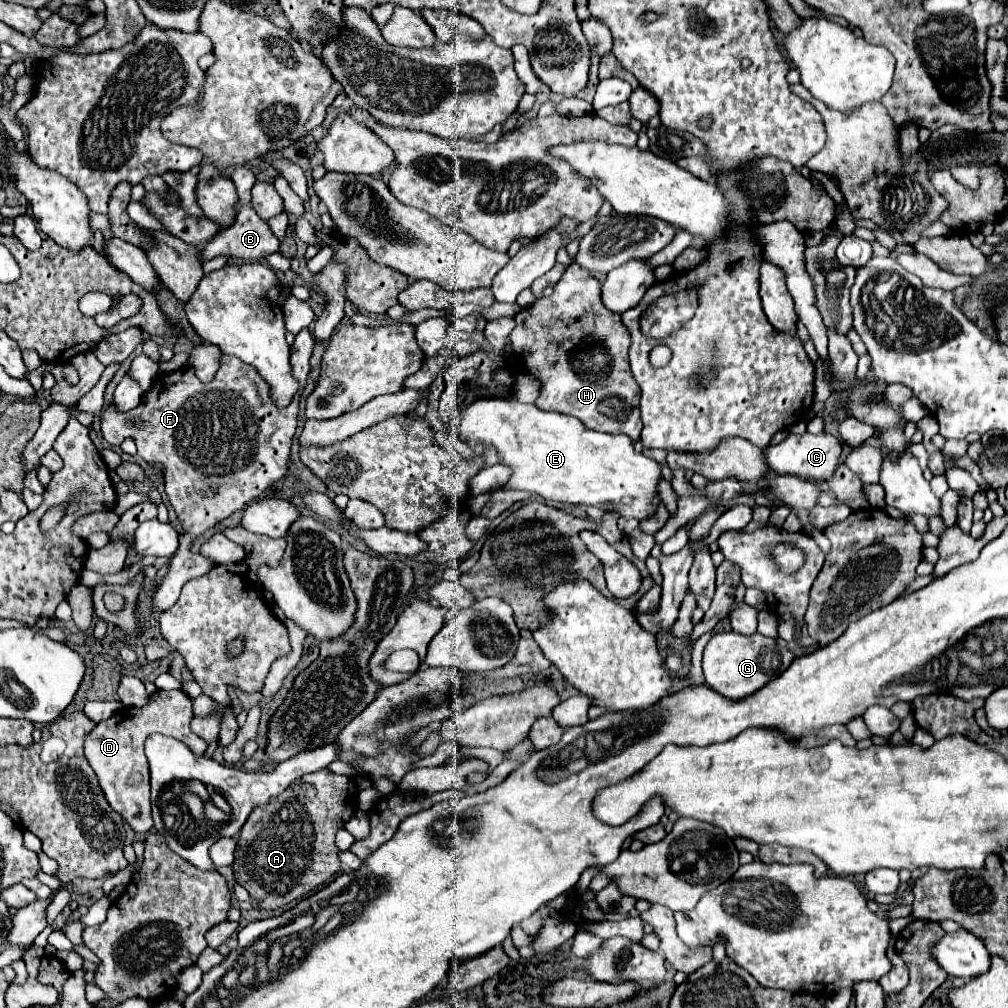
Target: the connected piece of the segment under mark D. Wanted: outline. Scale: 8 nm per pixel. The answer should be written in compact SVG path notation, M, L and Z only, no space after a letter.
M157 690L155 694L149 696L147 706L117 710L111 718L99 722L87 734L87 740L83 744L87 762L91 764L95 776L99 778L99 786L107 796L111 808L119 812L135 832L149 832L153 828L151 802L149 802L149 766L143 752L143 744L151 734L165 734L187 744L191 752L195 752L197 756L203 754L207 742L191 732L189 728L191 716L193 716L191 700L185 692Z

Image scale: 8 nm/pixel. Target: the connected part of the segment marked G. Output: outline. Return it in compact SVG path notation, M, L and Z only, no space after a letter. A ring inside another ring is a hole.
M729 630L729 632L719 632L709 640L703 652L701 666L703 666L703 676L709 688L717 690L719 694L731 700L739 700L753 694L761 686L765 686L769 680L785 672L789 664L793 662L793 658L795 656L787 648L779 646L775 638L767 638L759 632L751 636L743 636L739 632Z

